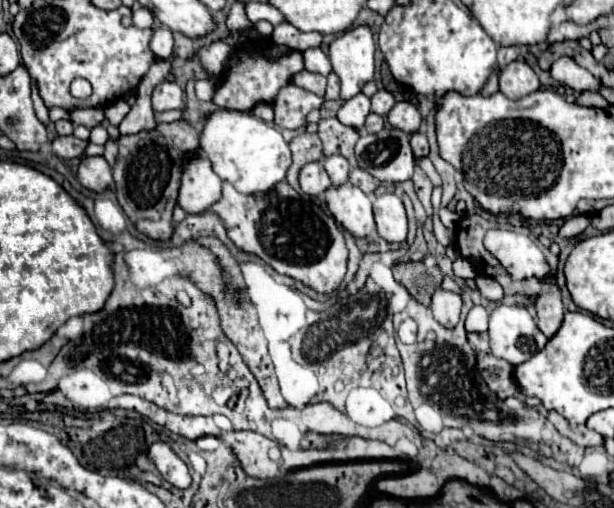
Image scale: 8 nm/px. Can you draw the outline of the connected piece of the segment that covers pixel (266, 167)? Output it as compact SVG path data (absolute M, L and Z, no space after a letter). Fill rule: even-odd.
M217 111L211 113L201 131L201 149L213 165L213 171L243 195L269 193L277 183L285 181L291 167L291 151L283 135L263 119L243 111Z

